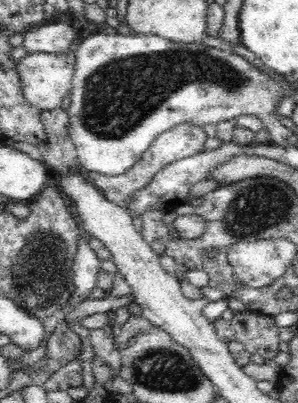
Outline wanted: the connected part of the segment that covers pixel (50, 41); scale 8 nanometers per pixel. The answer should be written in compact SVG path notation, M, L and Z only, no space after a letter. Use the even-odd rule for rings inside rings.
M59 21L59 22L46 22L41 25L35 26L32 30L24 33L24 41L22 47L24 47L27 53L67 53L74 44L76 31L73 28L71 22Z

